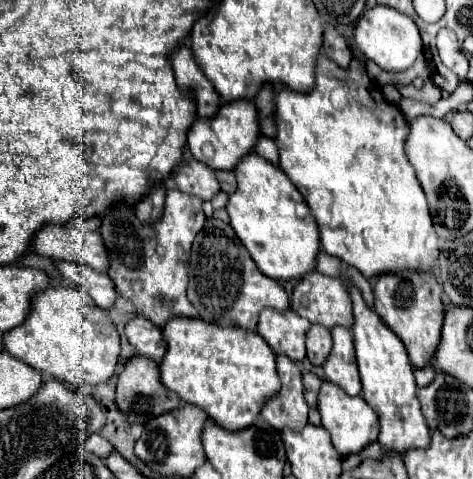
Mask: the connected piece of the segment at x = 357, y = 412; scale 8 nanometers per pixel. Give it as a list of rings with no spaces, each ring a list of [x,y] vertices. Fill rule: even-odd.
[[[323,382],[319,392],[319,412],[323,420],[323,428],[331,434],[335,450],[345,458],[349,454],[357,454],[367,448],[379,436],[379,420],[377,414],[369,408],[369,404],[361,396],[349,396],[341,388],[331,382]]]

